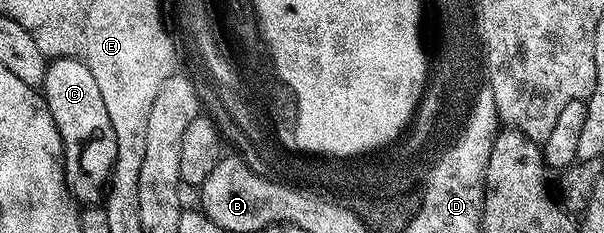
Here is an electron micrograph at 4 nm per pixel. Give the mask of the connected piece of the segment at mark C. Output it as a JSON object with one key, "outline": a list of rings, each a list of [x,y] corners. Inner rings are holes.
{"outline":[[[84,58],[55,59],[49,63],[45,74],[43,88],[45,104],[51,109],[51,117],[55,117],[55,129],[59,129],[61,138],[61,154],[65,157],[65,183],[73,198],[81,205],[97,205],[102,202],[107,190],[109,176],[113,174],[115,157],[115,128],[111,126],[111,116],[103,106],[103,96],[99,94],[99,84],[91,74],[91,69],[85,64]]]}

